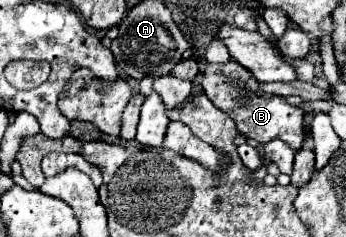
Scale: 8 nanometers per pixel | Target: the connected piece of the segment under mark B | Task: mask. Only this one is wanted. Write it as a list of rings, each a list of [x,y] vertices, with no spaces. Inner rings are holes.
[[[229,61],[227,65],[207,63],[203,71],[203,89],[209,101],[221,111],[225,111],[237,125],[237,131],[257,143],[269,143],[273,139],[281,139],[291,149],[299,151],[305,139],[303,133],[303,111],[285,101],[285,97],[265,95],[259,91],[257,79],[253,79],[251,71],[245,71],[239,63]]]

